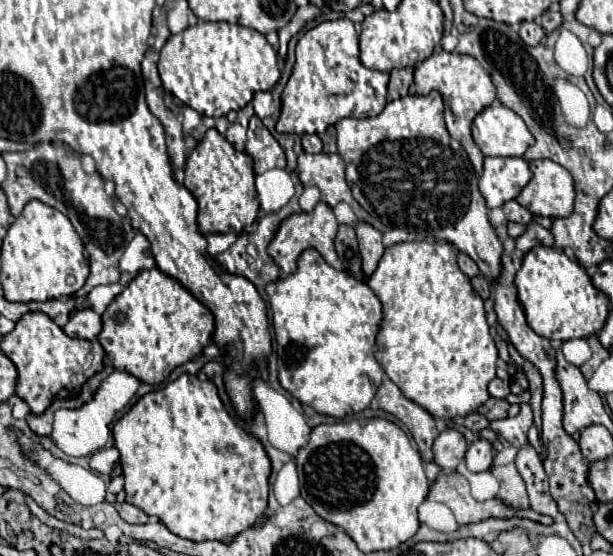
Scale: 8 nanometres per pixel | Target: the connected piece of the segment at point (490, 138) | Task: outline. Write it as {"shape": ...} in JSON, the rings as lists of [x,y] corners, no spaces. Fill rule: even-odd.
{"shape":[[[504,105],[482,109],[472,123],[472,137],[480,151],[492,157],[522,157],[534,145],[522,117]]]}

